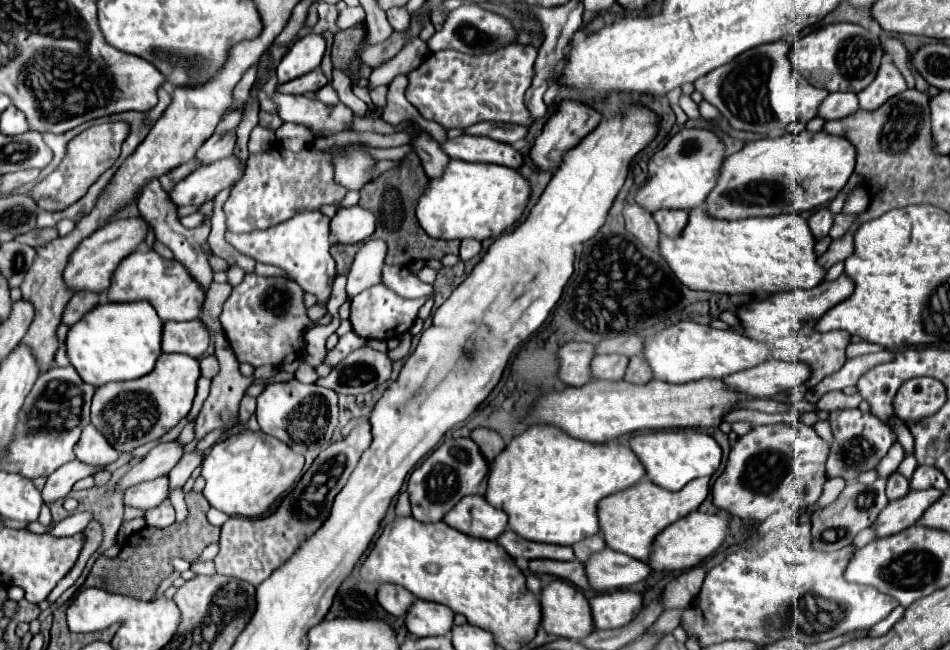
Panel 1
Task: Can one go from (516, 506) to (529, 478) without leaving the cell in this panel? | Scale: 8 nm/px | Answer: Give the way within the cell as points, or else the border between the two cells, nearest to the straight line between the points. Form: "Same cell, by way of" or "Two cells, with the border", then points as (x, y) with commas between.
Same cell, by way of (522, 505)

